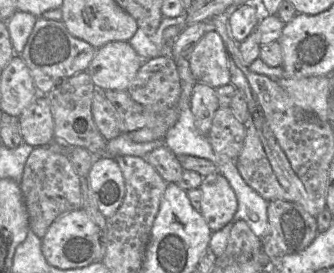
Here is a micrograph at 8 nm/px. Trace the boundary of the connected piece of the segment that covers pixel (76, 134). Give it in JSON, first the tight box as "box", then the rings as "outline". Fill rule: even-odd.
{"box":[45,71,107,156],"outline":[[[85,71],[65,78],[45,94],[54,118],[55,143],[82,147],[95,156],[105,155],[107,140],[99,131],[92,114],[92,101],[96,89],[92,77]]]}

